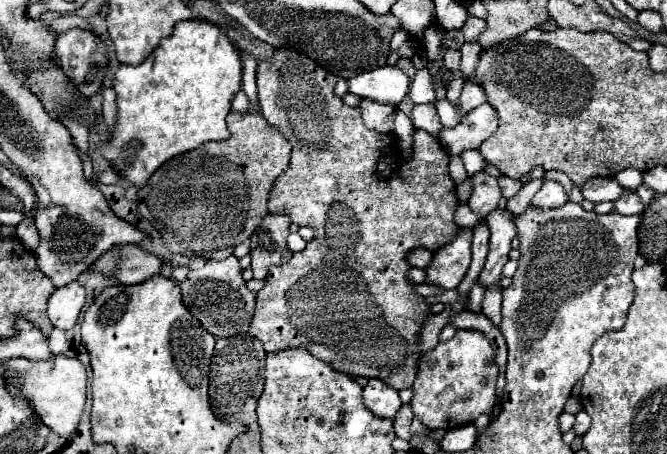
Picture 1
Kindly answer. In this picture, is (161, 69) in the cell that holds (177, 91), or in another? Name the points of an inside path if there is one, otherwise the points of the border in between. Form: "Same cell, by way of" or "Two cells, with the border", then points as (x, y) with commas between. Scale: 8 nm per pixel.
Same cell, by way of (169, 81)

